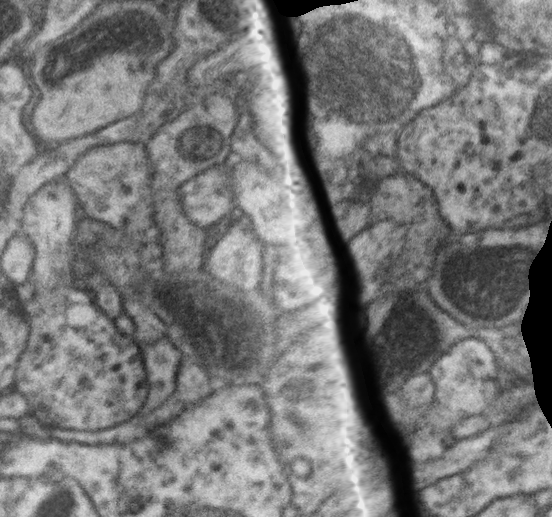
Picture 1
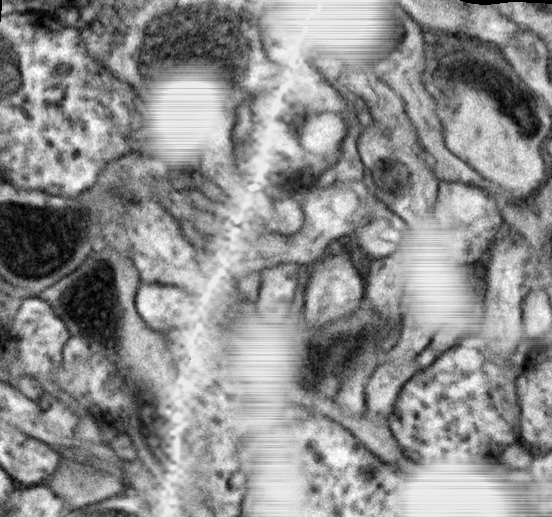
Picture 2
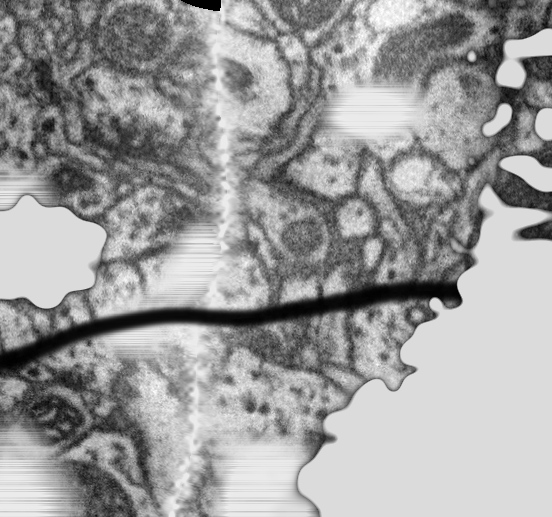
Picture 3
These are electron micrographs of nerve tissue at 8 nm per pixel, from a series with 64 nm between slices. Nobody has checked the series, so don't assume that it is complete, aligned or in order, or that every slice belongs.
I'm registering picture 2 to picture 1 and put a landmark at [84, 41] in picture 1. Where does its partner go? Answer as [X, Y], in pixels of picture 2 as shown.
[506, 87]

